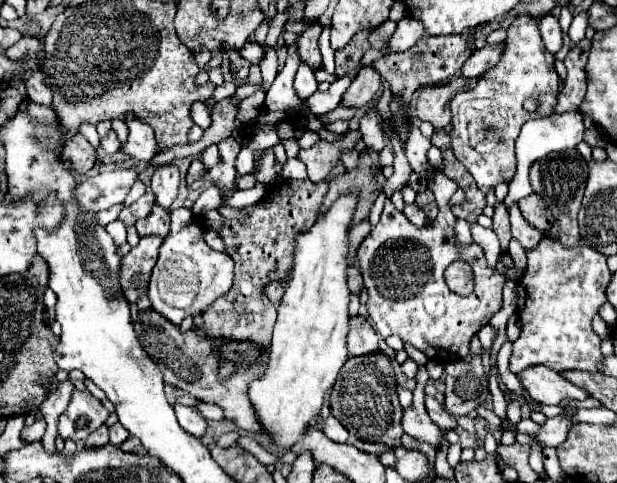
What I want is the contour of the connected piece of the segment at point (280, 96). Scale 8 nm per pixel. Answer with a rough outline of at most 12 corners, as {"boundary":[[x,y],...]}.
{"boundary":[[288,47],[284,69],[266,93],[266,109],[298,111],[302,99],[292,81],[300,59]]}

